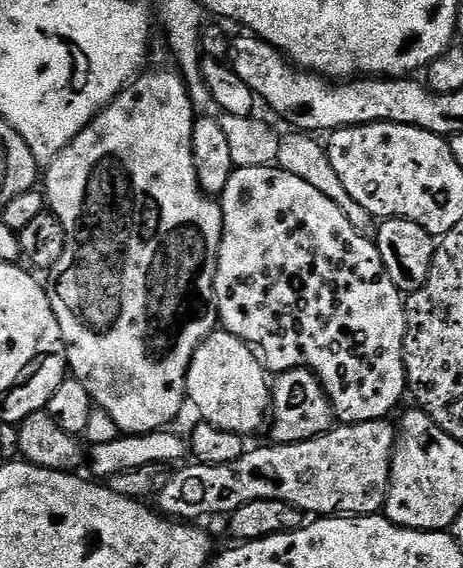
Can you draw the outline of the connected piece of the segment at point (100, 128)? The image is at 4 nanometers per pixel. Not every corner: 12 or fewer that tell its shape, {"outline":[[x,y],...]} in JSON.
{"outline":[[139,72],[44,173],[66,364],[126,435],[219,324],[196,110]]}

